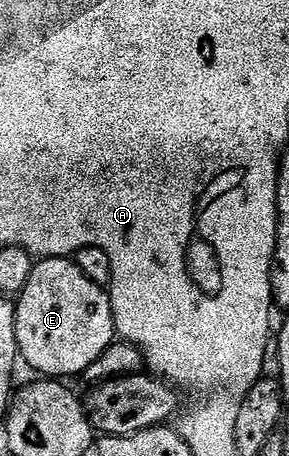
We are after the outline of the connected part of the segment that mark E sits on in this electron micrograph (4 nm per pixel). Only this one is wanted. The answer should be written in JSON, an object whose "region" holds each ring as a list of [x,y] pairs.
{"region":[[[40,258],[32,265],[30,282],[21,290],[16,305],[19,359],[44,378],[79,377],[117,339],[111,295],[82,274],[75,259]]]}

